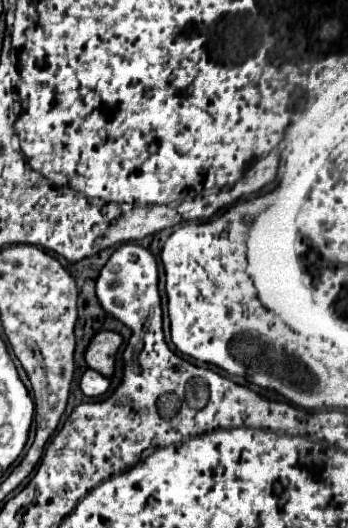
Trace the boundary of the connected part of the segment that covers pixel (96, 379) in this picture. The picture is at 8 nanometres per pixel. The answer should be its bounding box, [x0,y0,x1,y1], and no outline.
[80,369,110,397]

